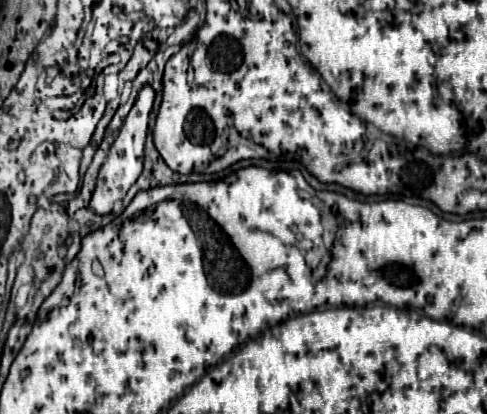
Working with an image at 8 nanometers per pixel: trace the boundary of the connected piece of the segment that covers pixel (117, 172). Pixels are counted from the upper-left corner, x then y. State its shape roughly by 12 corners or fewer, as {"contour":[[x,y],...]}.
{"contour":[[152,86],[102,164],[90,208],[104,216],[142,174]]}

